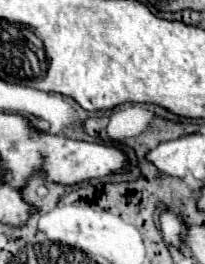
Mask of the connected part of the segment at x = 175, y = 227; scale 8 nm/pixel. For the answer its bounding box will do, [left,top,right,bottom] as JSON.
[160,210,184,246]

